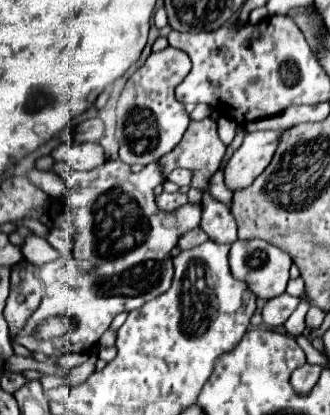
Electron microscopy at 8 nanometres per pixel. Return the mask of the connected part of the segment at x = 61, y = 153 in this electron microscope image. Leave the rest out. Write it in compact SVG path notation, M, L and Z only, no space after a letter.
M98 142L86 144L60 144L52 150L54 160L66 162L72 170L94 170L96 166L104 164L104 150Z

